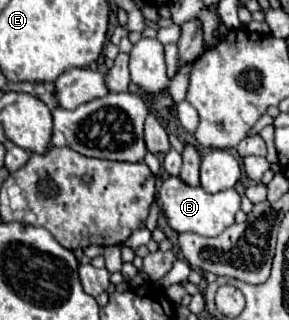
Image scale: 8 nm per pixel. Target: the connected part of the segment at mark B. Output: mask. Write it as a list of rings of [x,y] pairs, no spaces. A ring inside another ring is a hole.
[[[169,175],[165,181],[161,181],[157,195],[159,195],[161,211],[167,219],[167,225],[173,231],[177,231],[177,233],[191,231],[191,233],[205,235],[205,237],[217,237],[223,229],[233,225],[235,213],[239,211],[239,203],[241,203],[241,197],[235,189],[225,189],[225,191],[211,195],[211,193],[203,191],[201,185],[191,187],[181,177],[173,177],[173,175]]]

